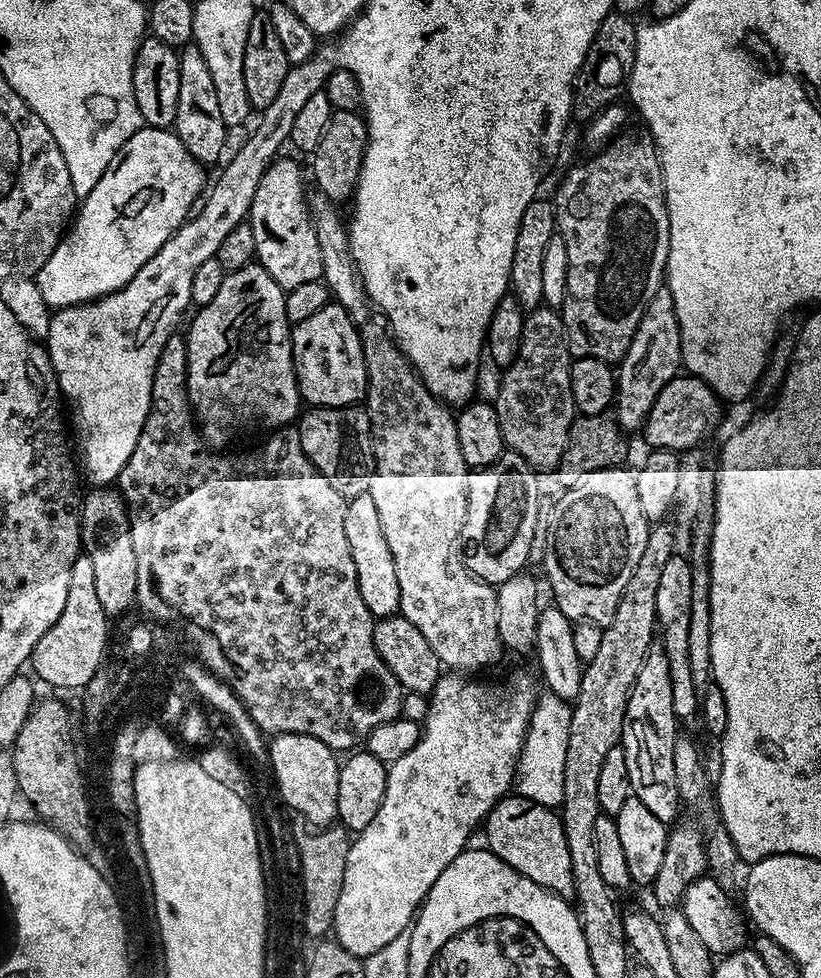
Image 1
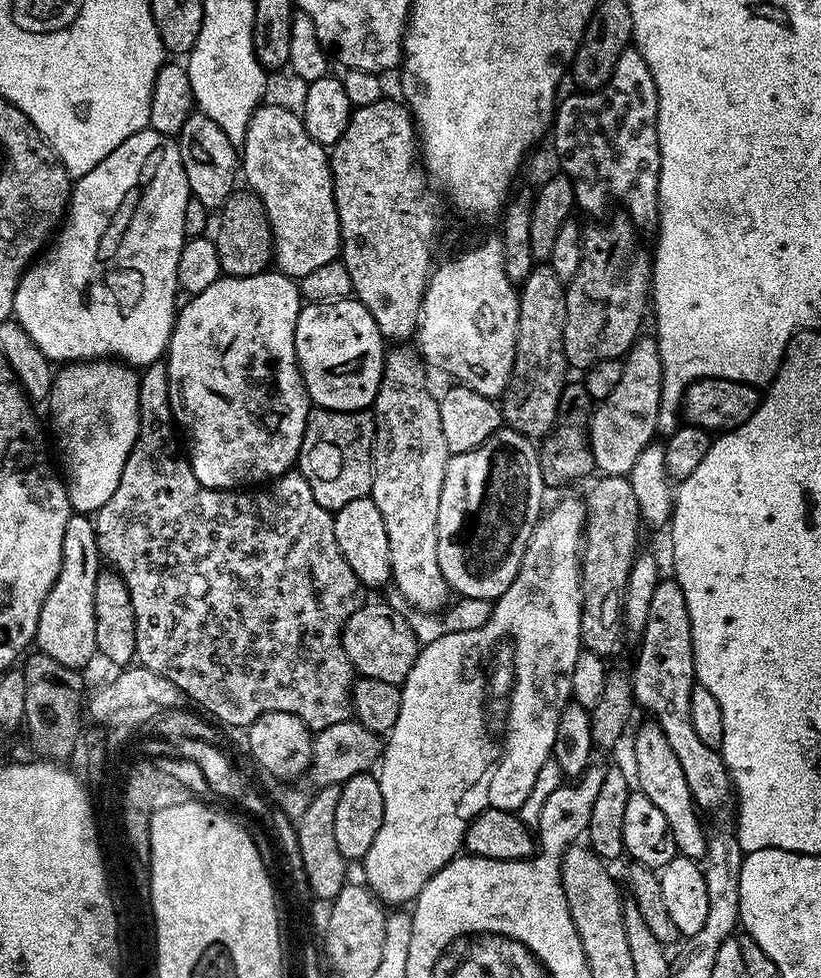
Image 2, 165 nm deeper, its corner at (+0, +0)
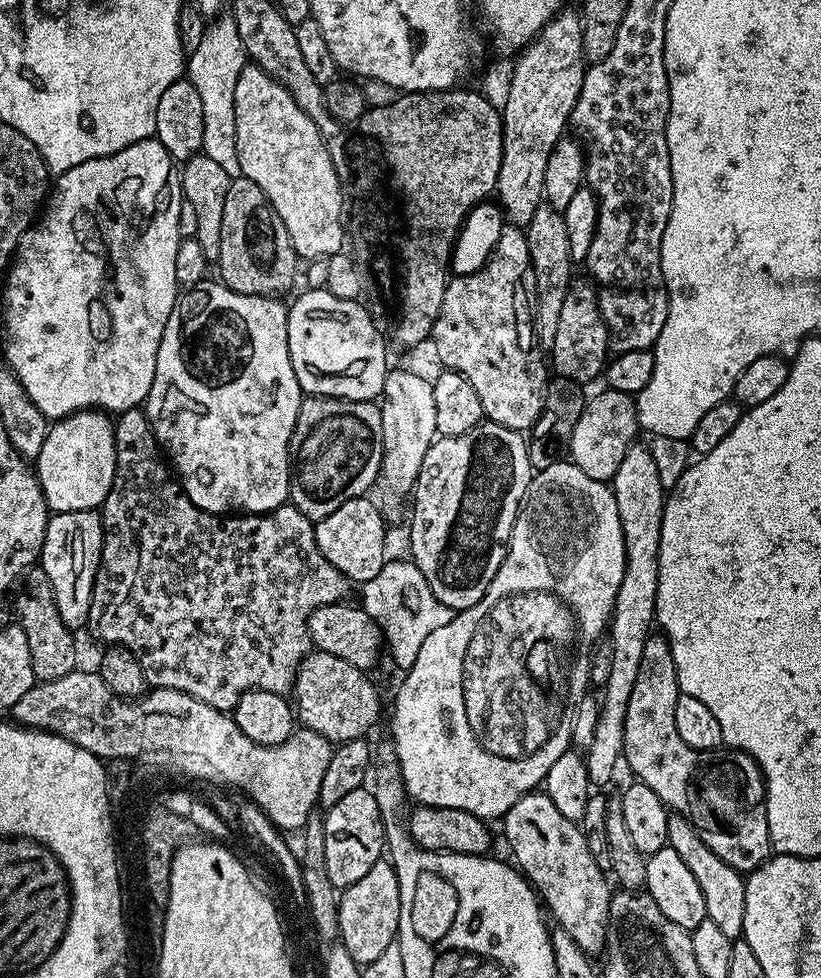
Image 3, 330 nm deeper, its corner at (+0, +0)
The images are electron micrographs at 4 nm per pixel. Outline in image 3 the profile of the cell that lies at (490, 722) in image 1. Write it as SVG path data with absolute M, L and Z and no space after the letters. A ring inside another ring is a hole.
M567 459L559 460L557 464L551 464L550 466L539 469L539 471L533 475L532 485L528 488L528 495L524 497L524 502L520 505L520 512L516 516L516 521L514 522L514 530L508 539L508 549L502 558L502 566L498 566L498 574L494 574L490 586L486 590L486 594L474 606L457 611L451 622L447 623L446 626L439 627L438 630L434 631L434 634L427 636L426 642L423 642L417 658L415 658L413 664L403 673L404 681L401 682L400 689L396 692L396 710L392 714L392 737L390 737L390 743L395 748L398 762L401 764L401 774L404 779L407 795L411 797L413 801L416 799L418 802L417 805L425 808L457 808L458 810L466 810L467 812L474 813L475 816L479 816L480 819L485 822L492 822L495 816L497 819L507 814L510 808L518 802L518 798L522 798L530 791L539 789L541 785L545 783L547 771L550 770L550 766L554 765L554 762L557 761L559 757L563 756L564 752L567 751L572 744L574 702L583 699L590 688L589 669L584 666L580 669L576 669L576 616L578 619L585 620L585 622L588 623L590 631L600 632L603 628L605 631L605 629L609 627L612 619L612 607L618 598L618 588L622 586L622 574L625 570L626 546L624 545L624 535L622 534L622 518L618 518L618 502L614 502L614 494L612 493L611 487L609 487L605 481L590 478L590 474L582 474L582 470L578 470L578 466L569 462Z

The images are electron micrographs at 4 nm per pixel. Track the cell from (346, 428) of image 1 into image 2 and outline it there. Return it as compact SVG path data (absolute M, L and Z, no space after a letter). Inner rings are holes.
M313 407L302 438L298 471L310 482L318 506L335 514L346 502L369 495L372 490L372 450L376 443L376 417L371 411L335 412Z

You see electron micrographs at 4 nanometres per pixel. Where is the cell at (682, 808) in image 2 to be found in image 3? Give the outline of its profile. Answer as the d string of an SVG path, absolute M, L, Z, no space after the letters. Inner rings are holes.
M672 812L668 817L668 847L674 850L674 854L680 855L690 874L694 874L698 881L702 902L706 902L706 918L714 922L714 926L719 926L726 938L734 942L741 939L746 922L745 877L734 866L722 862L722 858L718 858L718 854L714 854L714 850L702 842L696 827L681 812Z

